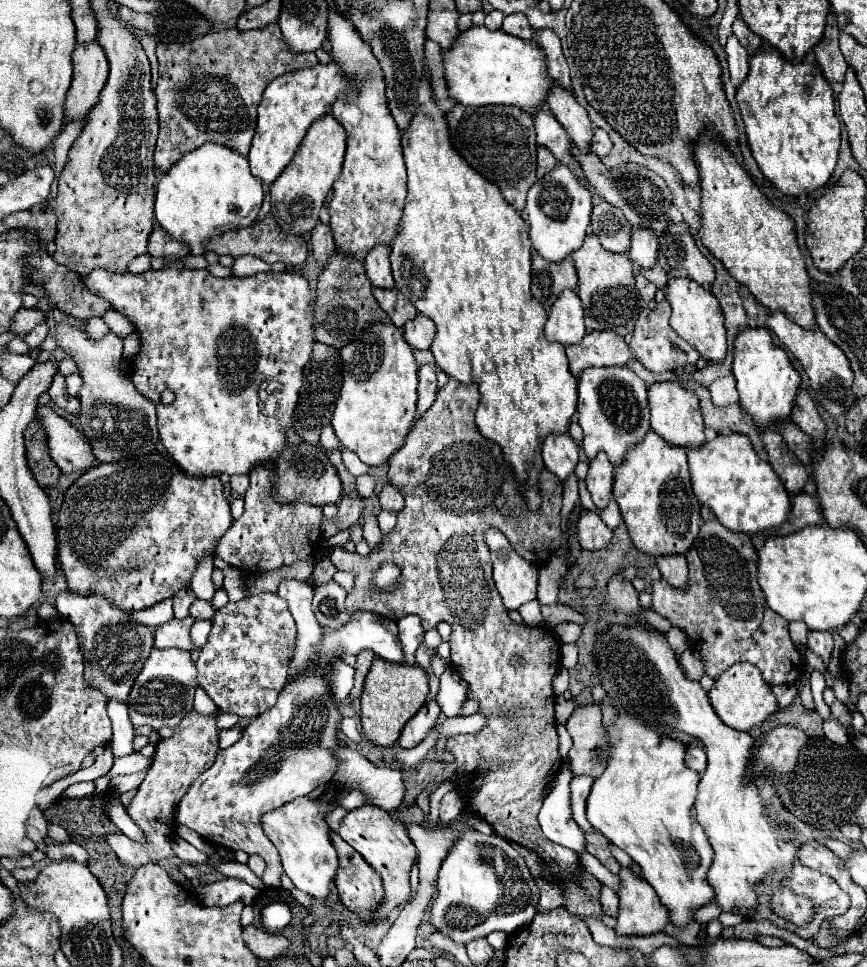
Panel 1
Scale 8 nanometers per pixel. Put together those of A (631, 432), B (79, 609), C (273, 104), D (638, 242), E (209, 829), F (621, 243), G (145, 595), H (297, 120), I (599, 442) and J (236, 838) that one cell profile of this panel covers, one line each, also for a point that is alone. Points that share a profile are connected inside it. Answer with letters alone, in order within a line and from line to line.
A I
B
C H
D
E J
F
G

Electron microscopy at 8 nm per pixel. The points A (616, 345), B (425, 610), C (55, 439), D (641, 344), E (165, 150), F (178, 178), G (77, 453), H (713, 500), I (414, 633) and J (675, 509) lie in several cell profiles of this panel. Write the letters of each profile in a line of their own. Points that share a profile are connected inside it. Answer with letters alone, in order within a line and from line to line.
A
B
C G
D
E
F
H
I
J

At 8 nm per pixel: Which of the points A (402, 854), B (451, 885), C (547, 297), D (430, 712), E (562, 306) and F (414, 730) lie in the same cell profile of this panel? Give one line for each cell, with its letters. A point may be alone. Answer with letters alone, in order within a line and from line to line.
A
B
C
D F
E

